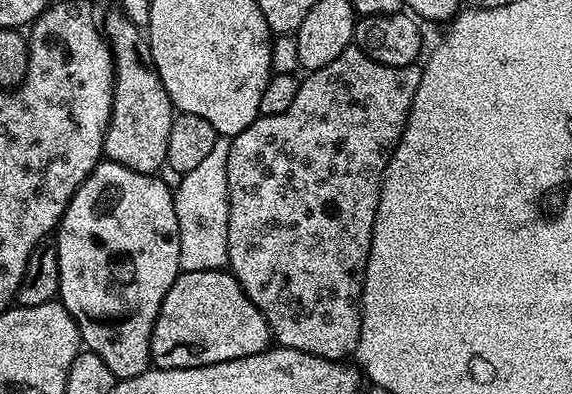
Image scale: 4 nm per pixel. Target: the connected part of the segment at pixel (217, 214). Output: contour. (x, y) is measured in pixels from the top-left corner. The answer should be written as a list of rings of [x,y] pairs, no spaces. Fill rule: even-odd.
[[[218,137],[215,149],[195,169],[184,172],[182,184],[173,196],[175,217],[179,221],[179,261],[182,271],[220,271],[228,268],[227,225],[229,224],[229,186],[227,153],[229,139]]]

